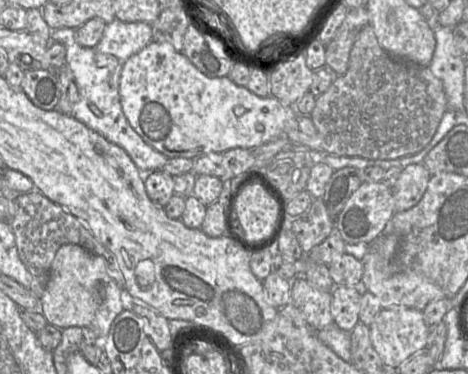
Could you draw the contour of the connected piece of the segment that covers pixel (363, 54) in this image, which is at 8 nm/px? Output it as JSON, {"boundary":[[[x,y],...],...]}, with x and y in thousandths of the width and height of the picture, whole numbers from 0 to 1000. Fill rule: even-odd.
{"boundary":[[[786,67],[771,80],[754,118],[739,195],[726,201],[690,251],[675,259],[671,291],[660,310],[677,353],[692,364],[697,380],[697,406],[686,409],[705,409],[707,414],[744,420],[774,420],[801,428],[838,428],[889,412],[906,398],[929,361],[940,324],[955,291],[955,265],[944,217],[934,209],[915,179],[861,163],[825,139],[812,123],[795,72]]]}

